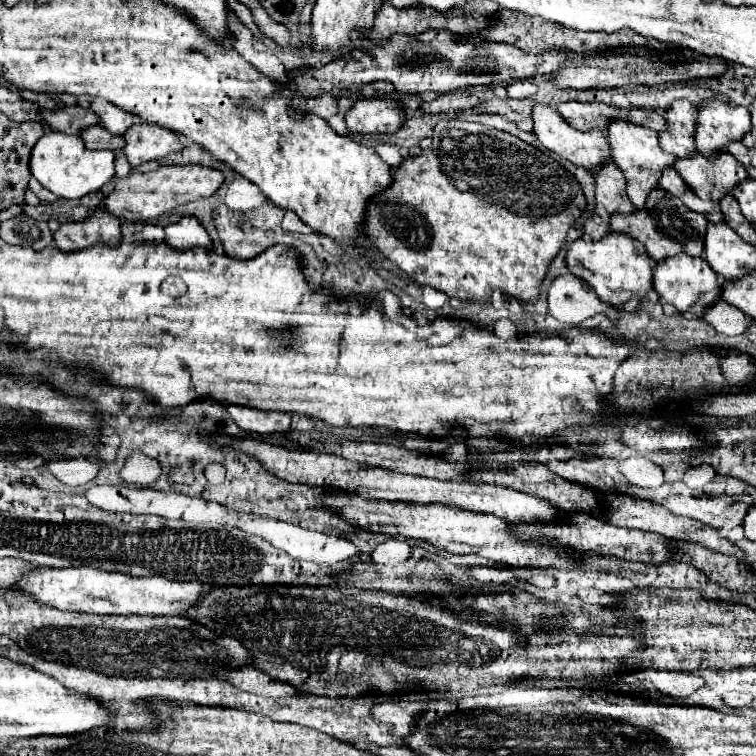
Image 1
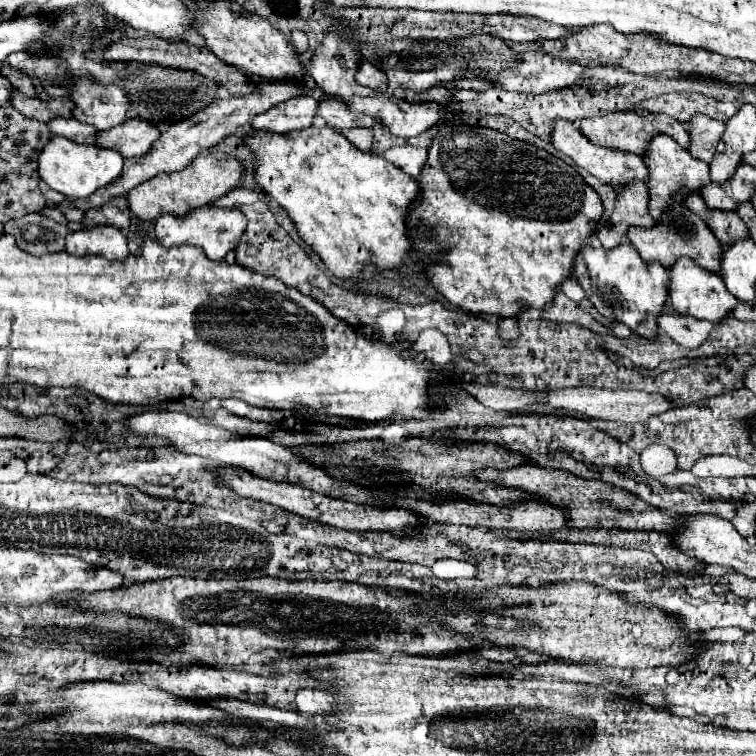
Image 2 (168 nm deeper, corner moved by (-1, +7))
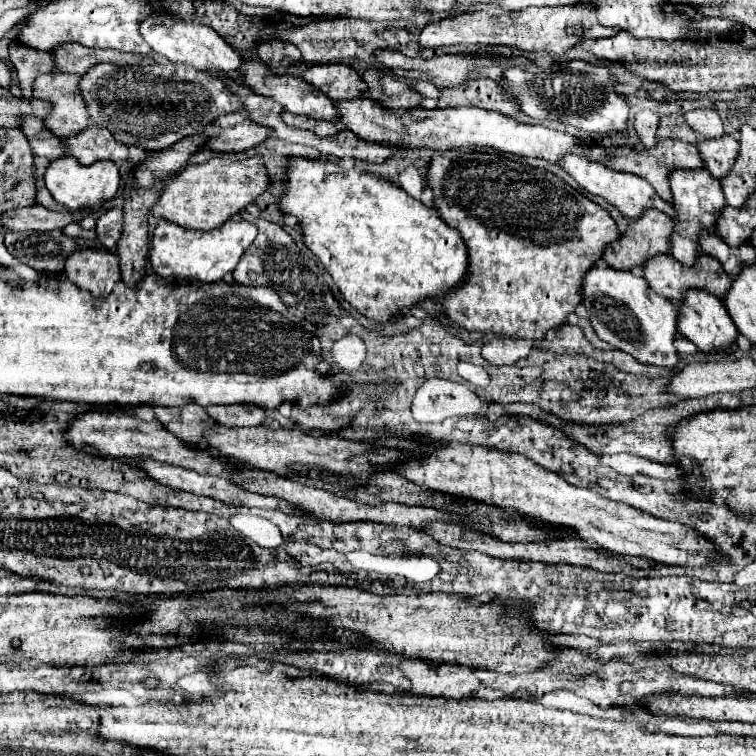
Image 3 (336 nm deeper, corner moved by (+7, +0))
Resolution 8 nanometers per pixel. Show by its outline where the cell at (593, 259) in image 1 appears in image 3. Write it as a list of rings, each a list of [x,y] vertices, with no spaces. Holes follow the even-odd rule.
[[[596,265],[586,273],[584,279],[584,307],[590,313],[590,323],[596,335],[610,343],[614,349],[620,349],[632,355],[644,365],[668,367],[674,369],[680,361],[680,355],[674,347],[678,307],[654,293],[648,281],[638,273],[618,273],[616,269]]]

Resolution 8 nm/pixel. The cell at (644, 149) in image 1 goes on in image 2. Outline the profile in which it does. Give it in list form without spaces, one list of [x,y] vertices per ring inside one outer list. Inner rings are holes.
[[[656,134],[644,148],[644,162],[648,168],[648,192],[650,192],[650,202],[648,202],[648,212],[654,220],[660,220],[662,206],[672,202],[672,200],[684,200],[686,192],[698,190],[702,184],[710,182],[708,176],[708,164],[690,156],[686,148],[682,148],[674,138],[666,134]]]

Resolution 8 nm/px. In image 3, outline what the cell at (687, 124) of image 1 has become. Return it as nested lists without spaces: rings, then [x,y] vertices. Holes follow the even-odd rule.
[[[724,135],[720,139],[702,141],[698,143],[698,151],[706,161],[706,171],[720,179],[734,167],[734,161],[738,157],[738,139],[734,139],[732,135]]]

